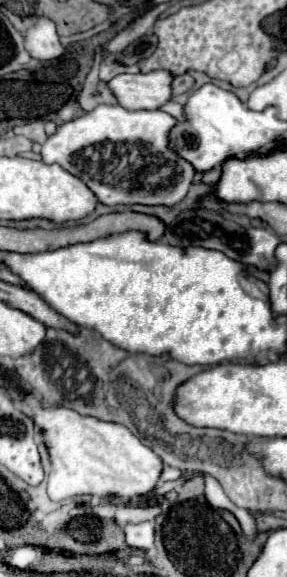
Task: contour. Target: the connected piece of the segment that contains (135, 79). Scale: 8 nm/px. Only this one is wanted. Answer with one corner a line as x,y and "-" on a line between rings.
152,71
152,73
122,73
106,83
106,87
128,111
138,109
158,109
166,101
170,101
172,75
168,71

